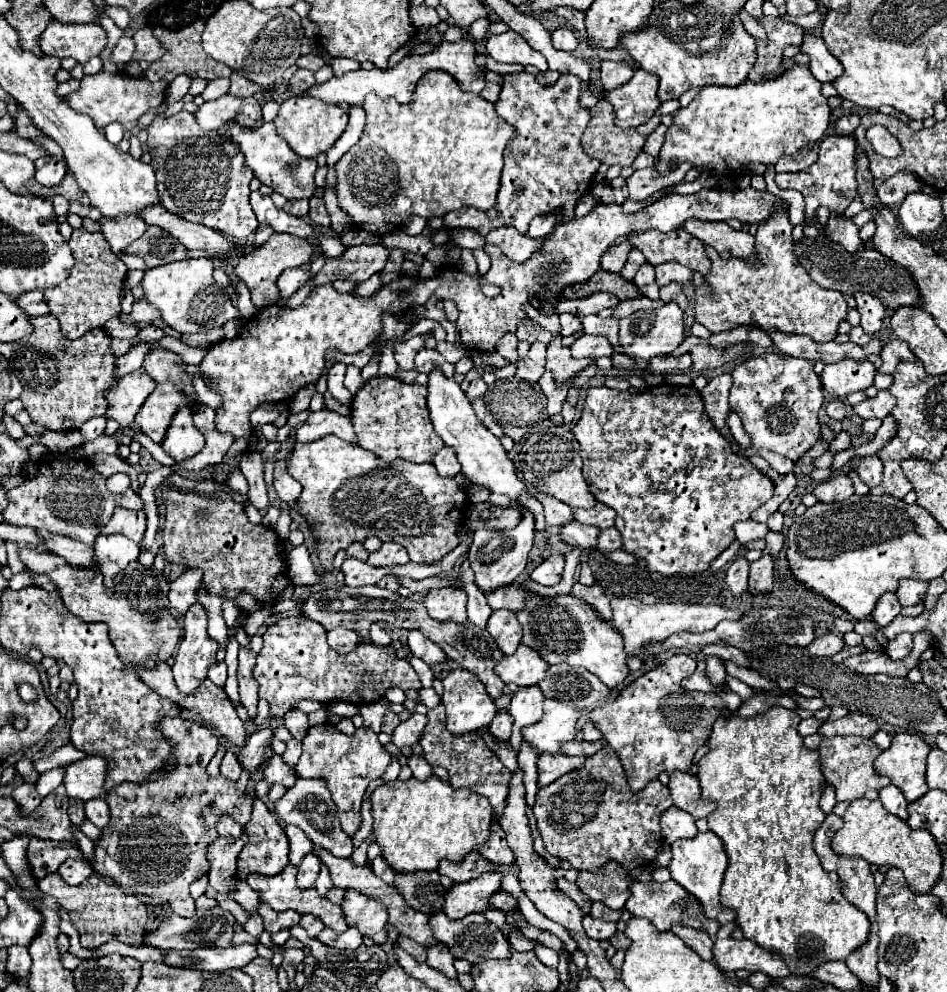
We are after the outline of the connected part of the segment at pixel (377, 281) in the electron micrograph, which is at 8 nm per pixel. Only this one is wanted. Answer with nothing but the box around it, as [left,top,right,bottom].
[356,273,382,297]

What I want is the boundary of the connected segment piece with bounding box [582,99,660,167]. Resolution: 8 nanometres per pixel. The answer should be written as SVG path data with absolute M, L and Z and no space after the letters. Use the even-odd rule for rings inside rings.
M600 99L592 109L590 109L592 119L582 135L582 147L588 155L592 155L594 159L598 159L600 163L606 165L622 165L622 167L630 167L632 161L636 159L636 155L642 151L642 145L646 141L646 137L660 125L660 117L654 115L648 123L640 125L638 129L620 129L614 125L614 109L610 107L610 103L606 99Z

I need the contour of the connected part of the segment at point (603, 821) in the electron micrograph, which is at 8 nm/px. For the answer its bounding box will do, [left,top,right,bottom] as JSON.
[534,747,672,871]

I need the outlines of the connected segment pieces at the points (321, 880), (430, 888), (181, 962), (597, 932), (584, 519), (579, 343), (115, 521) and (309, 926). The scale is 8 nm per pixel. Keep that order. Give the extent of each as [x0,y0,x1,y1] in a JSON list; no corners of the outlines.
[[316,865,334,895],[396,871,446,915],[164,943,256,971],[582,915,616,941],[572,503,616,529],[570,335,614,359],[102,509,146,545],[300,915,324,939]]

